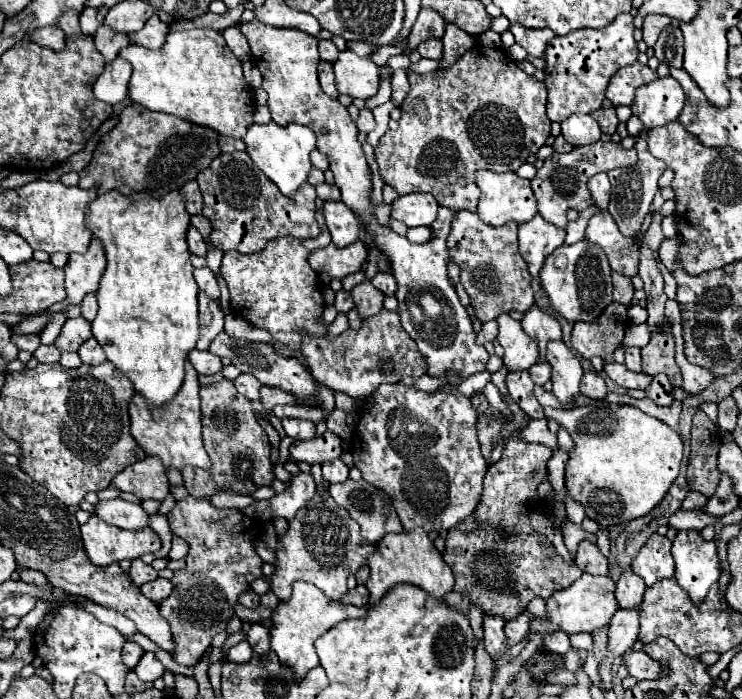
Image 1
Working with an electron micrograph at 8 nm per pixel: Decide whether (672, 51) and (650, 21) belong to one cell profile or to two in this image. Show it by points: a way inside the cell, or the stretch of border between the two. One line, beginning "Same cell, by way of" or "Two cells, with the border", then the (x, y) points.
Two cells, with the border (653, 48), (661, 31), (672, 20)

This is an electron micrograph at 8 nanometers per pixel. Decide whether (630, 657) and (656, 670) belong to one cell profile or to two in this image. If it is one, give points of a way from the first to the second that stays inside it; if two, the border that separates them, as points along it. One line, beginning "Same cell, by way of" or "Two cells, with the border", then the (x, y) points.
Same cell, by way of (643, 659)

